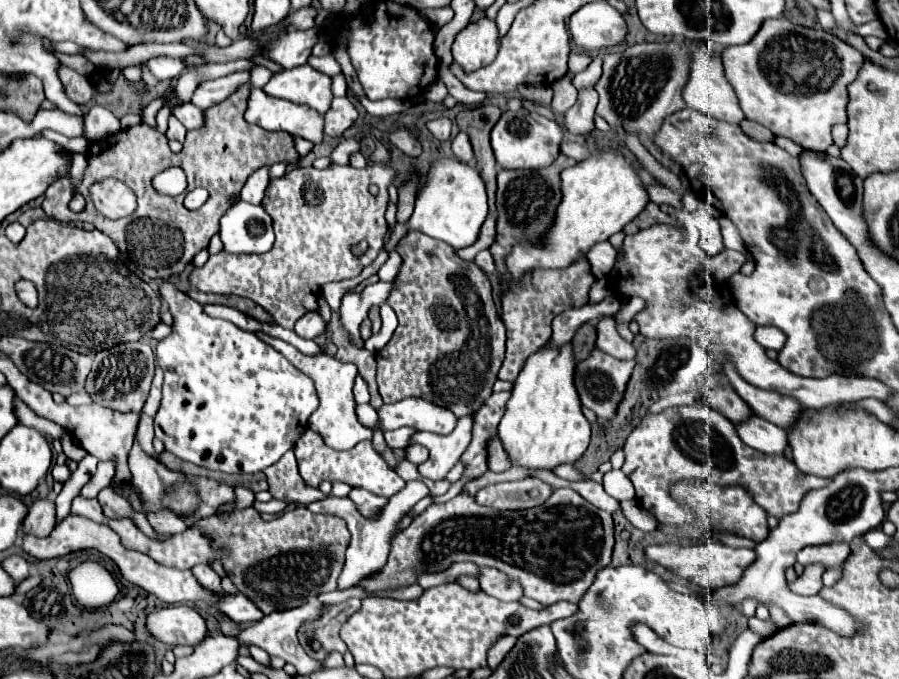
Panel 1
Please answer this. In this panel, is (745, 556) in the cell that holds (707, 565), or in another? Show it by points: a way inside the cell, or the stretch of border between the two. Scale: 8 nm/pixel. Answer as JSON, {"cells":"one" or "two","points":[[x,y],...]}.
{"cells":"one","points":[[726,563]]}

